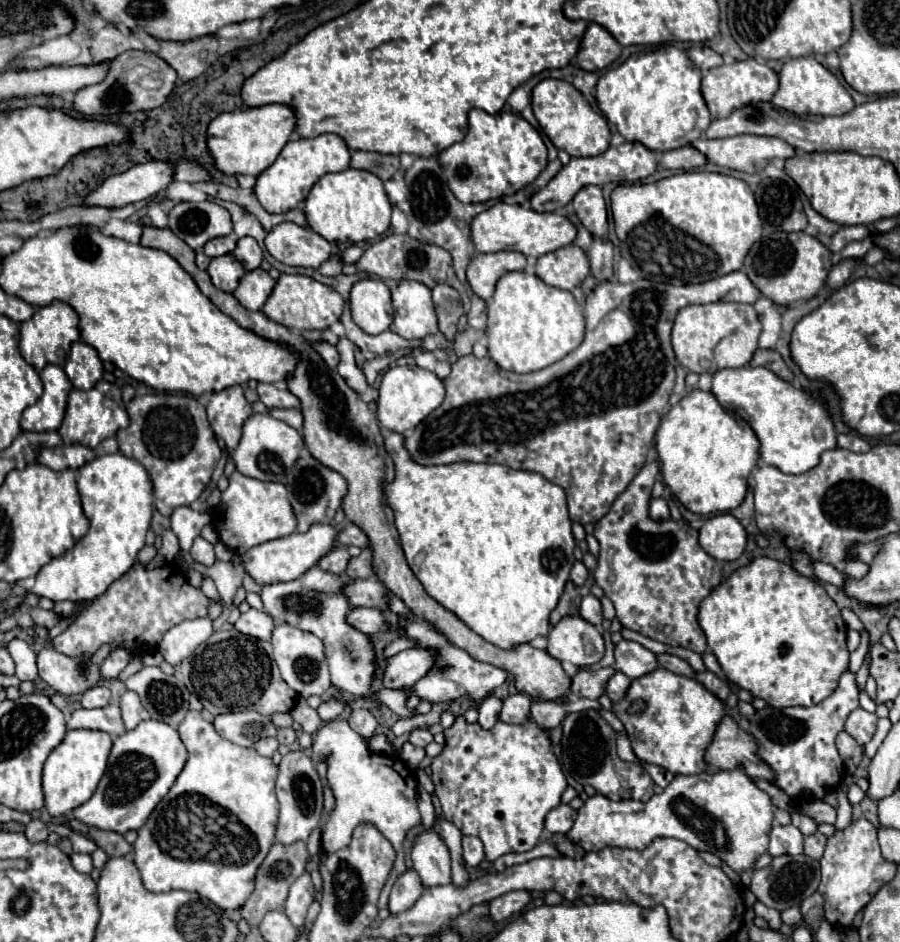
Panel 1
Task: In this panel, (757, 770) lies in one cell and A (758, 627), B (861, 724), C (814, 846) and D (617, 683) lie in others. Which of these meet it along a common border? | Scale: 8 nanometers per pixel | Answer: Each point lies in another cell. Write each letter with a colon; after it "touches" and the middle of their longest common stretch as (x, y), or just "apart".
A: apart
B: apart
C: apart
D: apart

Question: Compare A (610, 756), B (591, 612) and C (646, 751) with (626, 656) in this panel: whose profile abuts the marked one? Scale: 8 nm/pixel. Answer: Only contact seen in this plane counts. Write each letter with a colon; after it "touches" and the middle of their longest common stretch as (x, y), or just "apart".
A: apart
B: apart
C: touches (645, 674)

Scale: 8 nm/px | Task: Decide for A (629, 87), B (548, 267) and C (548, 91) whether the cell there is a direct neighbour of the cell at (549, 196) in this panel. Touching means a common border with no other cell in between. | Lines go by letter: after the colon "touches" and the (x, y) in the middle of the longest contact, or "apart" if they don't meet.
A: touches (642, 144)
B: apart
C: touches (593, 155)

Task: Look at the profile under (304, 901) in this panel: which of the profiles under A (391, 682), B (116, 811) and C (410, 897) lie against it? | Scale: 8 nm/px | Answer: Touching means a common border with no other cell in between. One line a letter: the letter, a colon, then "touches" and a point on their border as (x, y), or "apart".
A: apart
B: apart
C: apart

